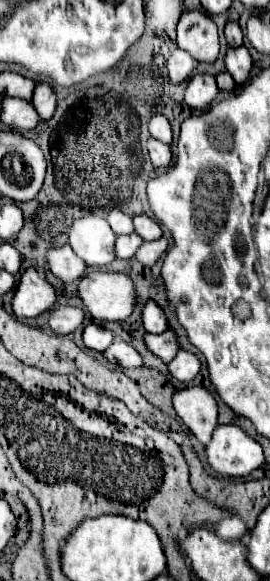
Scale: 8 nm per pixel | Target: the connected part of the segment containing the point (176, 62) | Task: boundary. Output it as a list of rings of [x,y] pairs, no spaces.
[[[176,49],[176,51],[170,55],[170,59],[168,59],[168,75],[170,75],[170,81],[172,81],[172,83],[182,83],[182,81],[186,81],[186,79],[192,75],[194,67],[196,67],[194,57],[192,57],[190,53],[182,51],[182,49]]]

